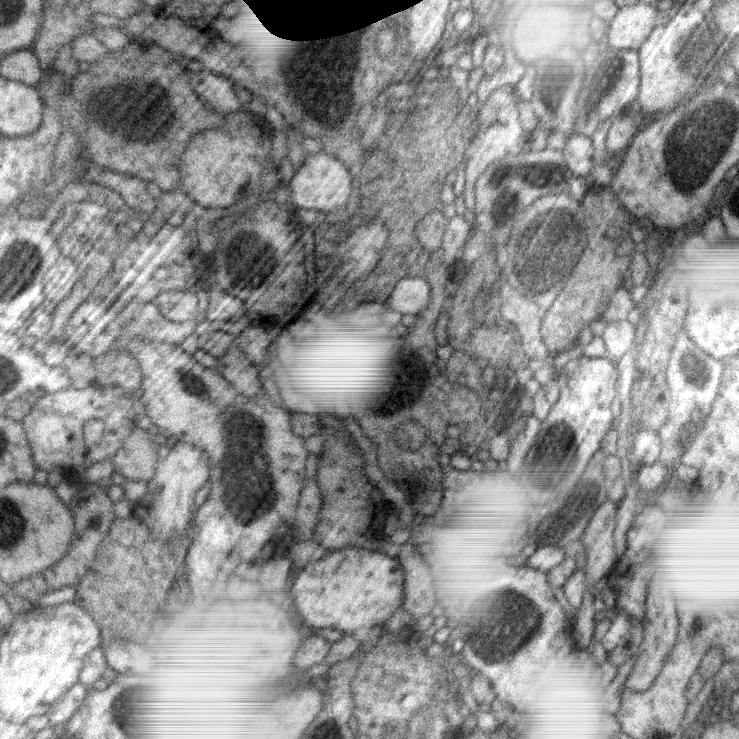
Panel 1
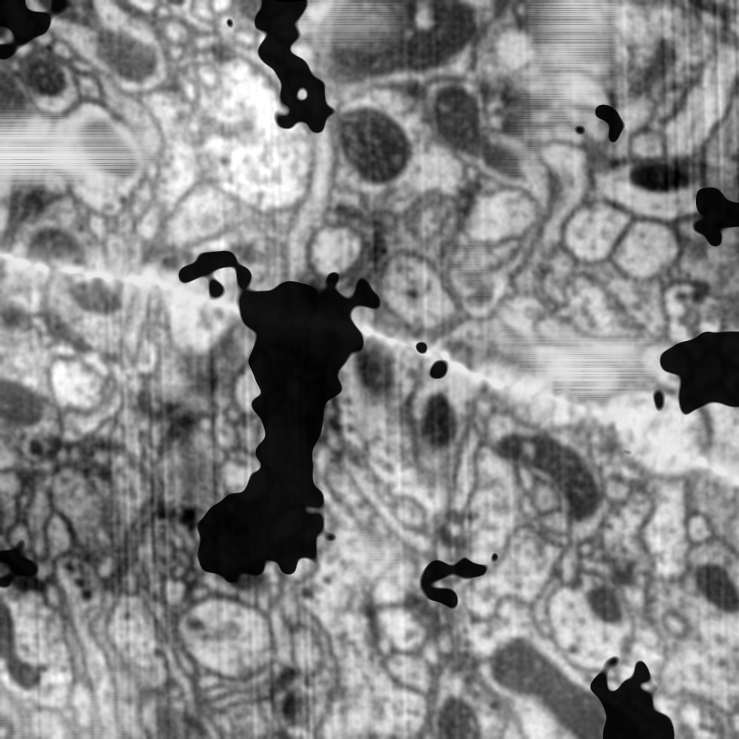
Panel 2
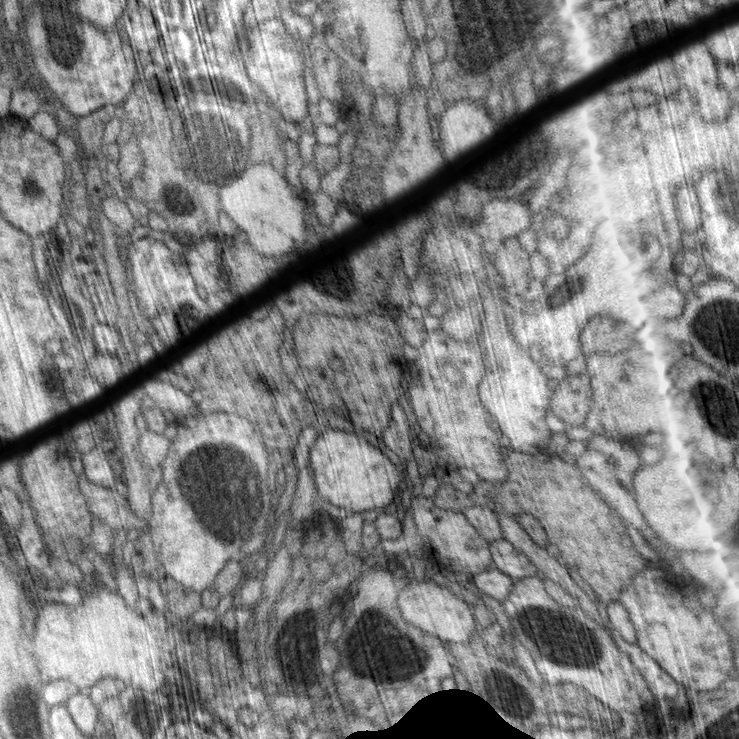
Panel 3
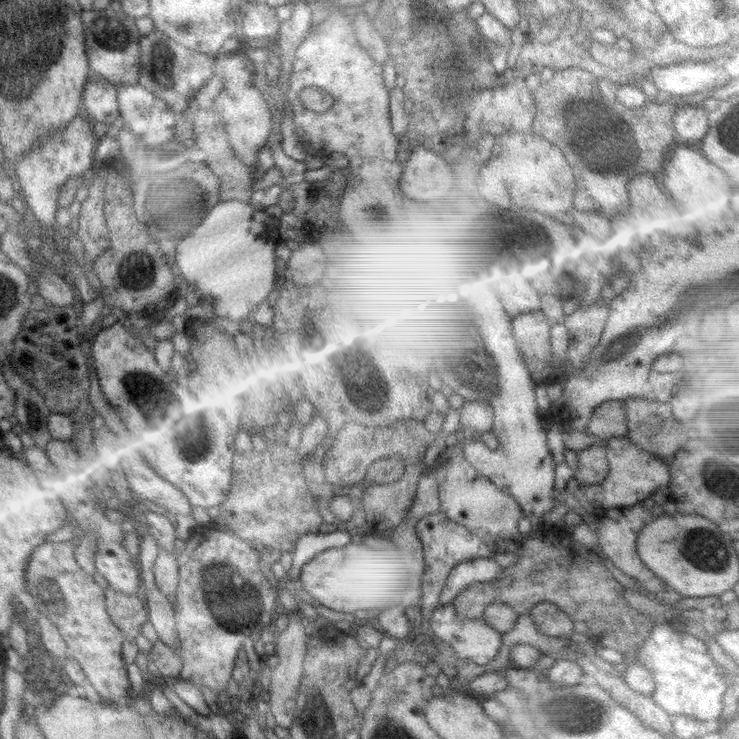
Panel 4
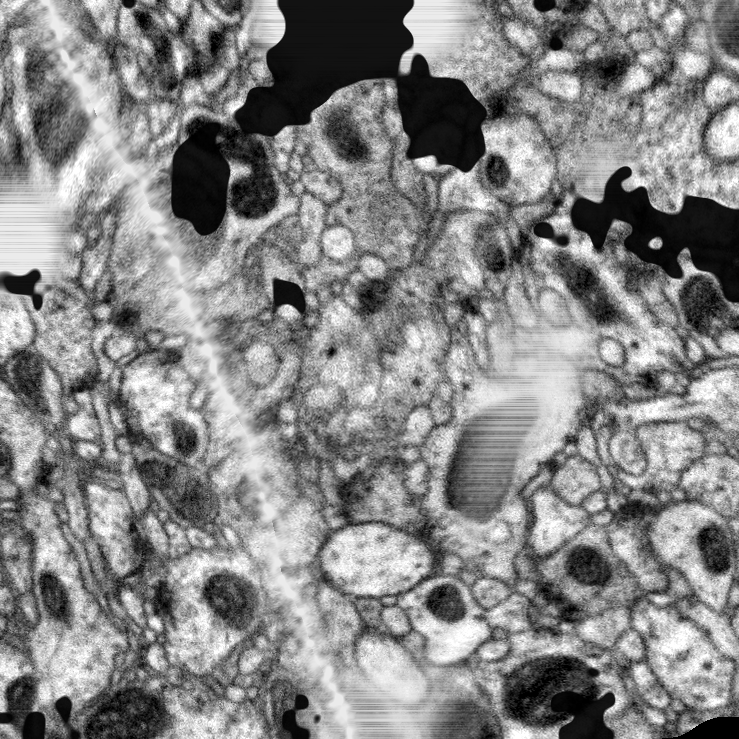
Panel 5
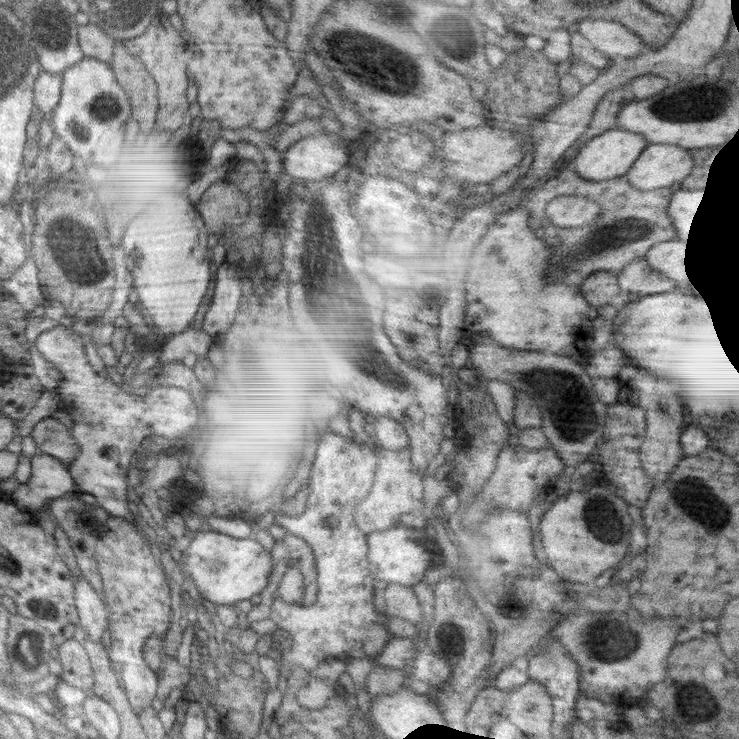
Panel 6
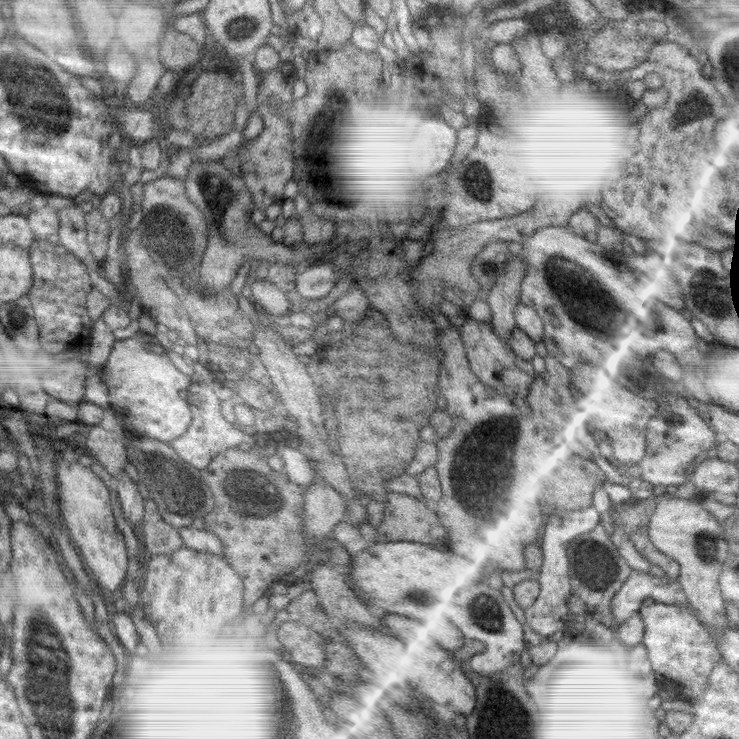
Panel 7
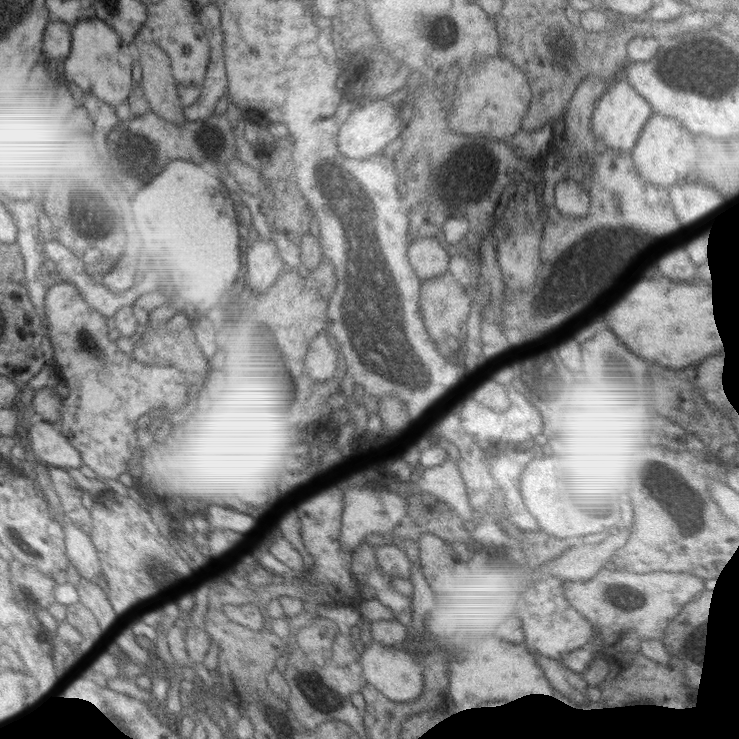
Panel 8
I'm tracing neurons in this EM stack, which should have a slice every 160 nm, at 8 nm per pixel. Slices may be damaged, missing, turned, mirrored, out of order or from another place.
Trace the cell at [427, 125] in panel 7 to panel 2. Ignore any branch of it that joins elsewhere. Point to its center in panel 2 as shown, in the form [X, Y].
[335, 250]

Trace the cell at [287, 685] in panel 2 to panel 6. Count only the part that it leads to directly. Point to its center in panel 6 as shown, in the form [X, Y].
[301, 557]

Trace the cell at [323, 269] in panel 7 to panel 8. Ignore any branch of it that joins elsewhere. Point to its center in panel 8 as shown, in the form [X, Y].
[263, 264]

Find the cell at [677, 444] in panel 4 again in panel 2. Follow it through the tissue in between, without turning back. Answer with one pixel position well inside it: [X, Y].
[561, 458]

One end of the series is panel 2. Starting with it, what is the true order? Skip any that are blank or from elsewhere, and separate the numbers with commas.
2, 6, 8, 4, 3, 1, 5, 7

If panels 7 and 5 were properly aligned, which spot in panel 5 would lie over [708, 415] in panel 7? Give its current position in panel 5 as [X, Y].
[709, 420]

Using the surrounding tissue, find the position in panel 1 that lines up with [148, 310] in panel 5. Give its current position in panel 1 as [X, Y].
[584, 307]

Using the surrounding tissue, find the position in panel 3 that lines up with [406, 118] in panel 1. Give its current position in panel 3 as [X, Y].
[386, 48]

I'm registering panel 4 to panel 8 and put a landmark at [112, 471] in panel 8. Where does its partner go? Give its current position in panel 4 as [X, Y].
[206, 510]

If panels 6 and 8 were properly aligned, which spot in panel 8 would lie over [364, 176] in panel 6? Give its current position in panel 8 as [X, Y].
[404, 149]

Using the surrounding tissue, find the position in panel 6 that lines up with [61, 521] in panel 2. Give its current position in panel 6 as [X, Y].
[48, 460]

